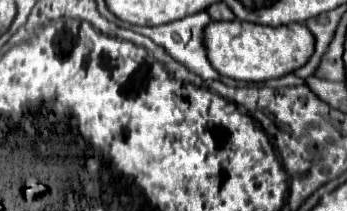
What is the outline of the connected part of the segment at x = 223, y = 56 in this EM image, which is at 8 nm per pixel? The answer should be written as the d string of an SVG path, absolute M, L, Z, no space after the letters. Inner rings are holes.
M210 22L204 32L204 44L210 62L222 76L244 80L244 82L266 82L282 78L302 68L314 54L314 34L304 24L288 26L262 26L252 22Z

